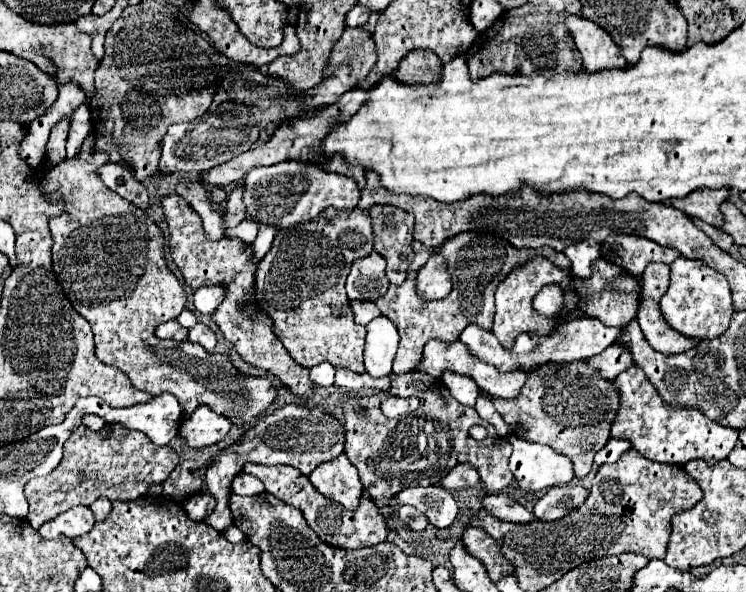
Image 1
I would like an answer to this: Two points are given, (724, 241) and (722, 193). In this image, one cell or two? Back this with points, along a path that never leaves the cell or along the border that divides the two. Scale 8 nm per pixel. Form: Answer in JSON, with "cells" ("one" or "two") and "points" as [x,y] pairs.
{"cells":"two","points":[[691,217],[700,218],[701,220],[703,220],[703,222],[707,222],[707,224],[711,224],[711,226],[716,226],[717,228],[721,229]]}

